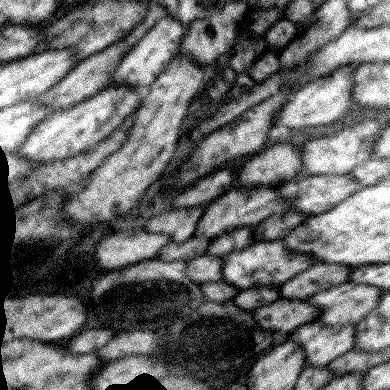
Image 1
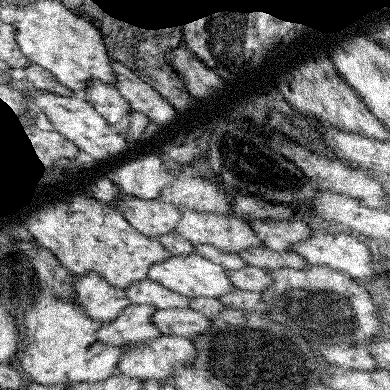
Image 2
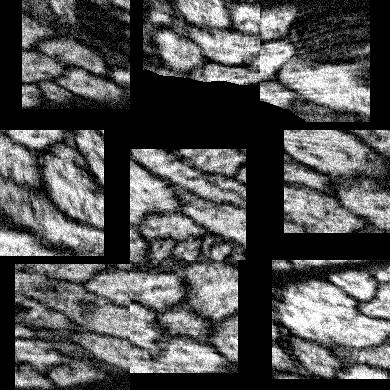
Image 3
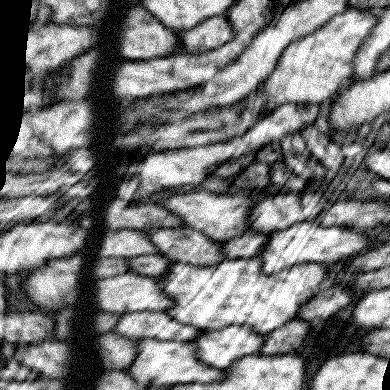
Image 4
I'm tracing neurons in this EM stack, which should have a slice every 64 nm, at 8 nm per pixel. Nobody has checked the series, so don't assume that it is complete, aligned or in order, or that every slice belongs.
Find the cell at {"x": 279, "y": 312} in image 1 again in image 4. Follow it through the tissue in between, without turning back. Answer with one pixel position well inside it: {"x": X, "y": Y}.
{"x": 115, "y": 353}

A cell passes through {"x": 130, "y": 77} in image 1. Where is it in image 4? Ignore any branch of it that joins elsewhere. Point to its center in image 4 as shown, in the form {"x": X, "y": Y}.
{"x": 181, "y": 5}

